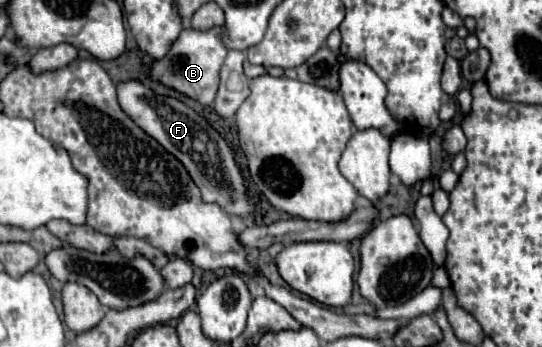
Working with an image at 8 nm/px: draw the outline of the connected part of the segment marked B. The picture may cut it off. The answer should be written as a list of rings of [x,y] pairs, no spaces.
[[[188,29],[178,35],[178,39],[172,43],[170,51],[162,59],[152,61],[146,67],[148,67],[148,75],[154,81],[198,101],[200,105],[212,105],[218,89],[218,73],[226,59],[226,53],[228,49],[220,41],[220,29],[212,29],[212,31]]]

